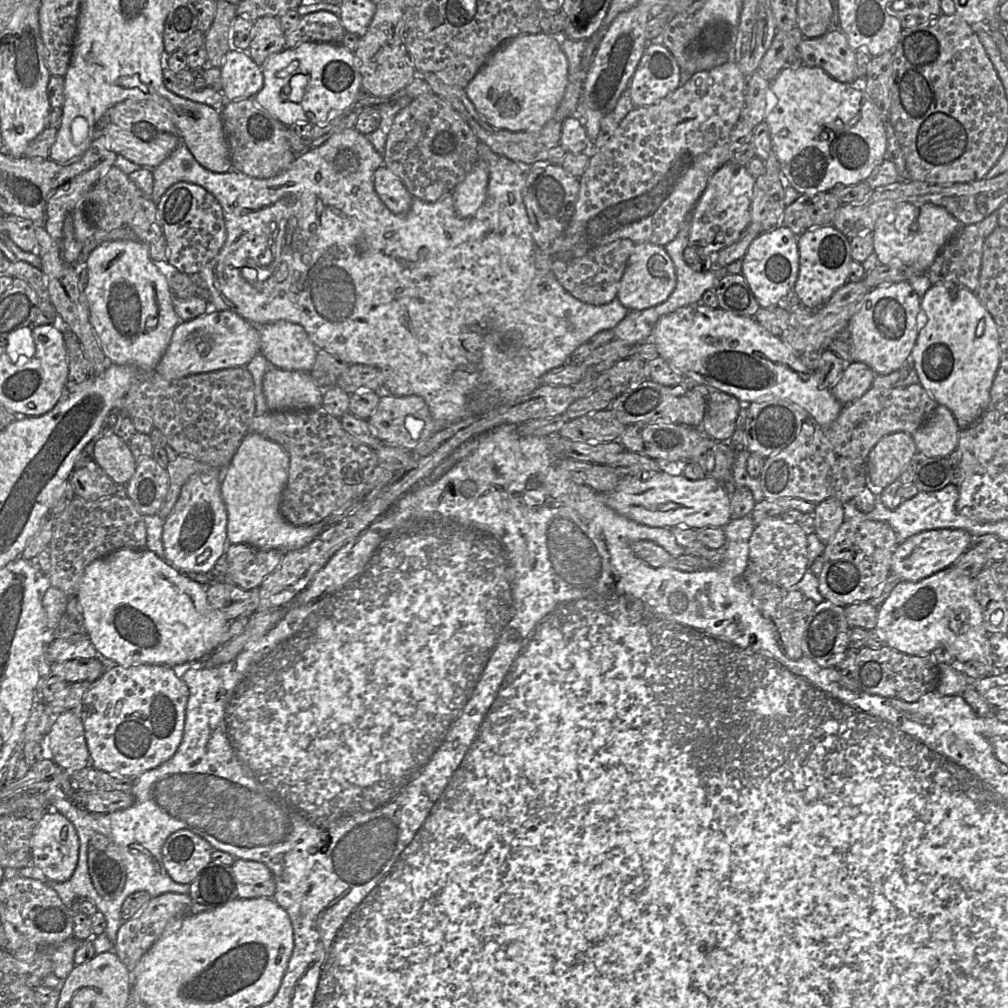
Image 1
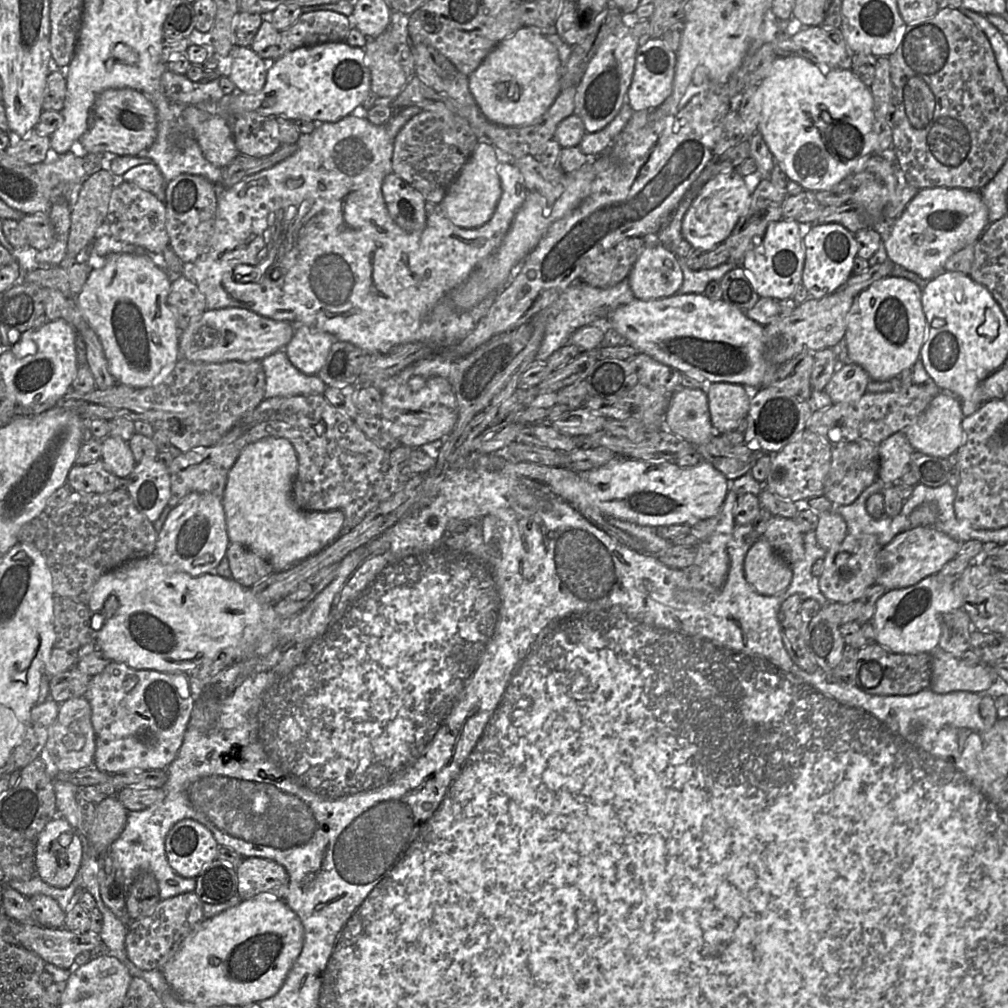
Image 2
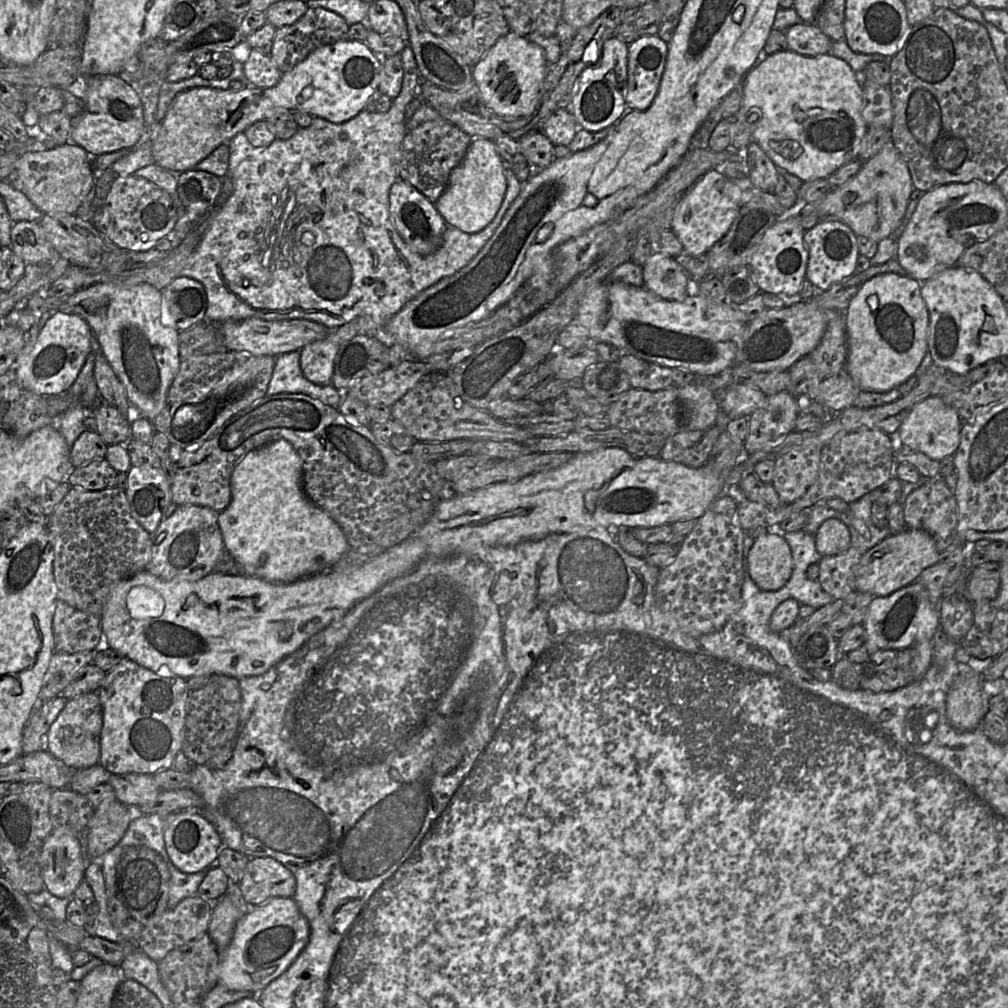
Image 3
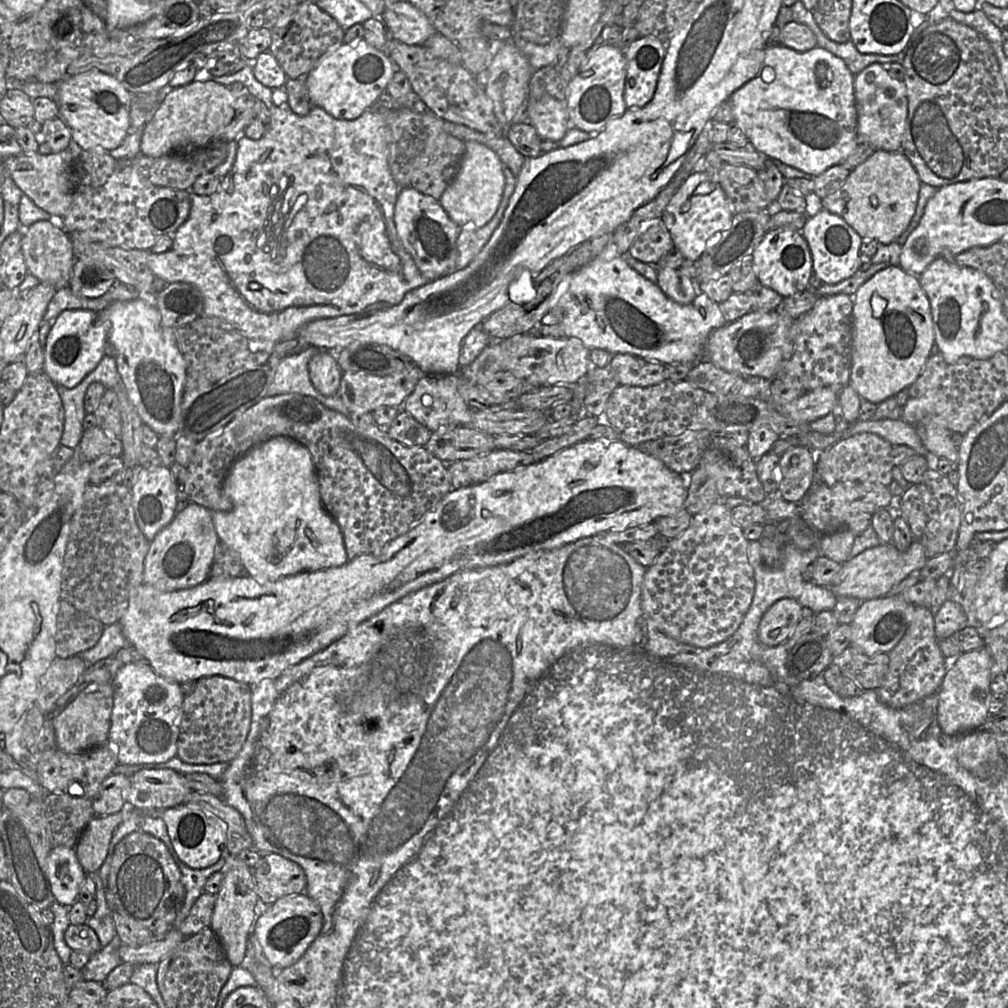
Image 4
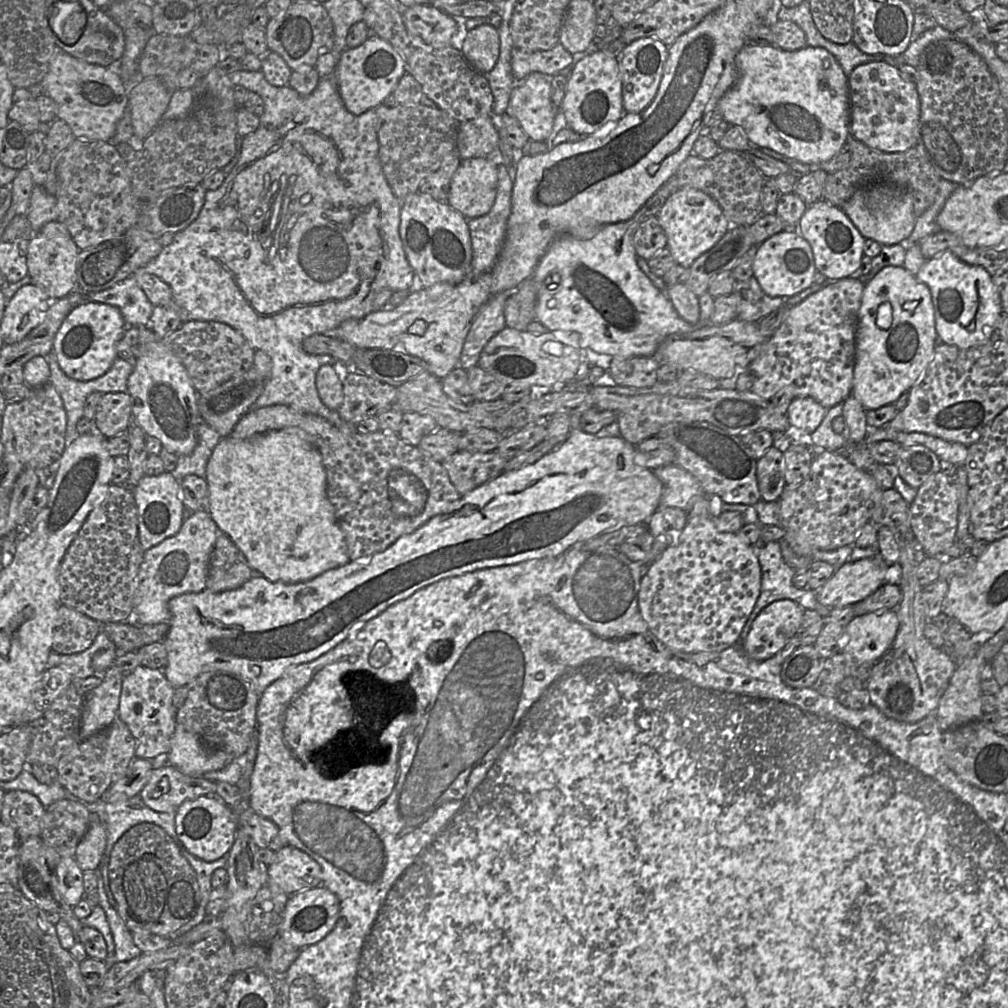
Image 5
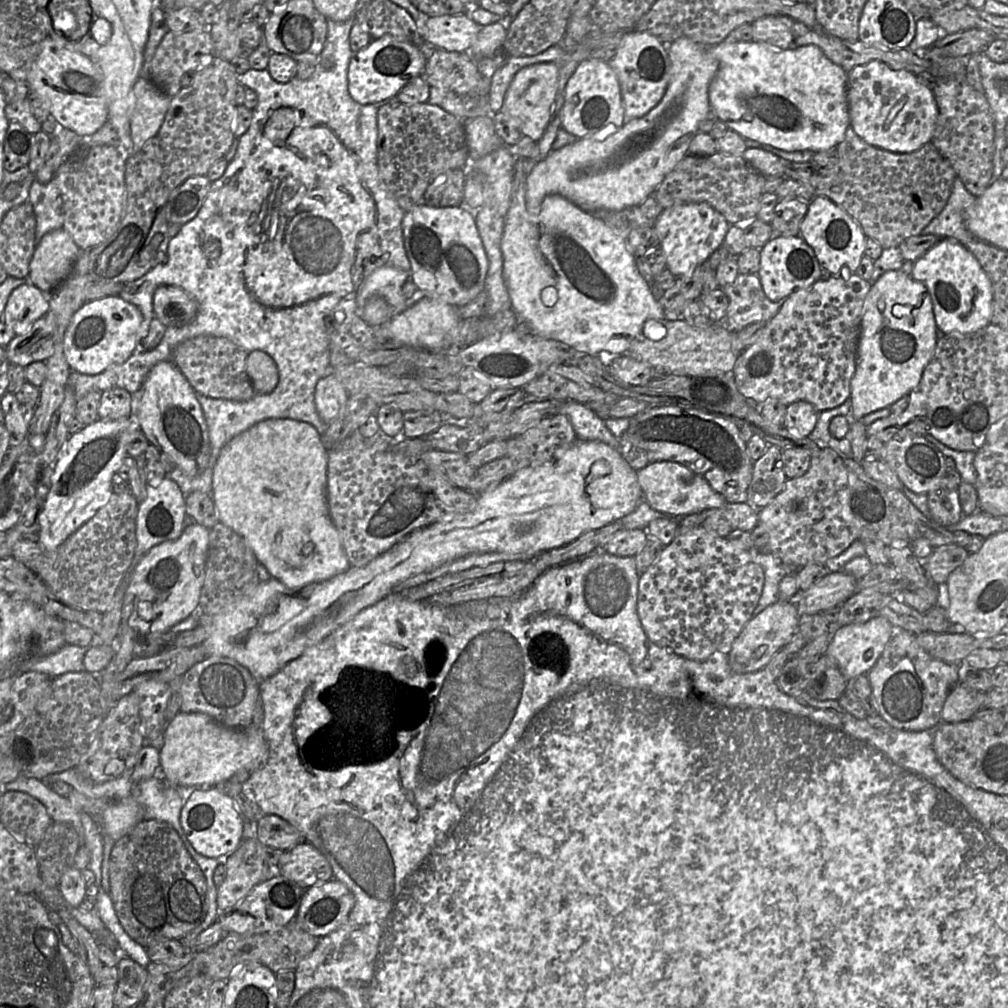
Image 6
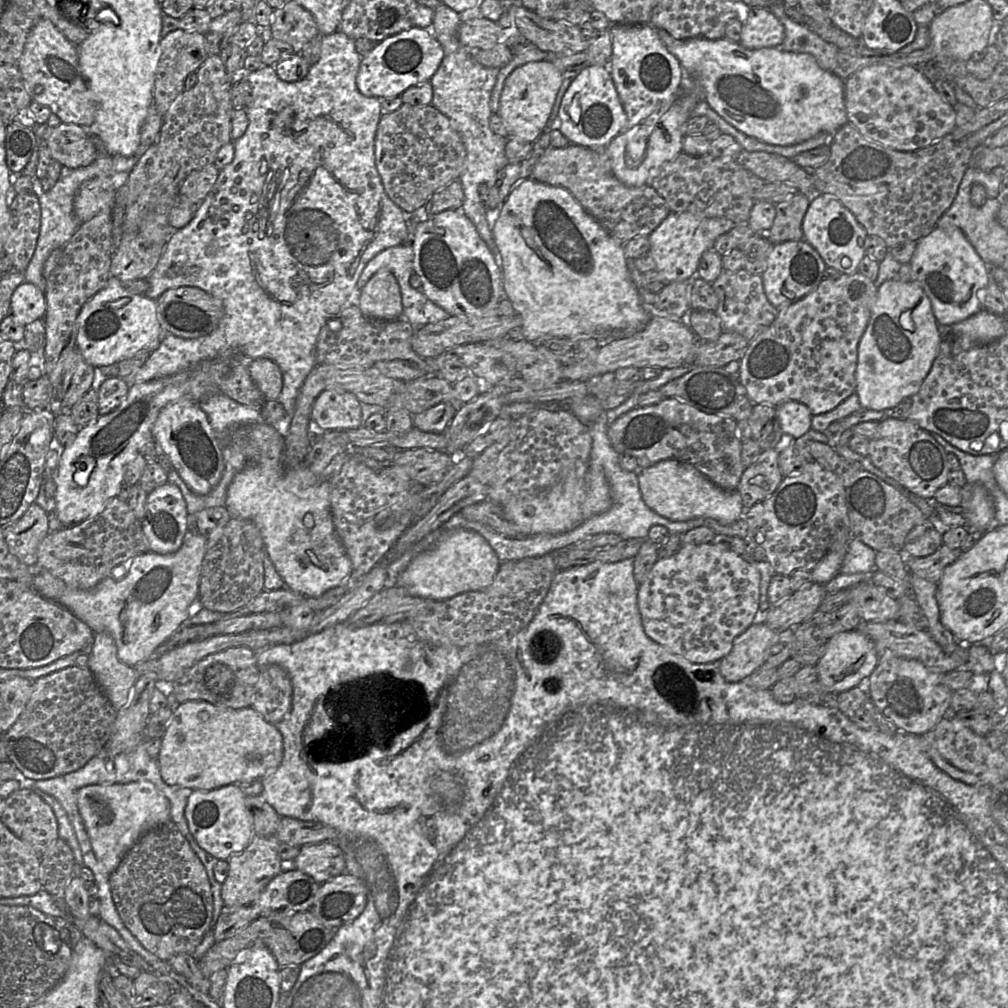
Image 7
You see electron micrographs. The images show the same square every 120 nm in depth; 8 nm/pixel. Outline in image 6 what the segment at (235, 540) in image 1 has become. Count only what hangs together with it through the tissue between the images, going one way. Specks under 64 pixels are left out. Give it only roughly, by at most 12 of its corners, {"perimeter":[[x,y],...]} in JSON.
{"perimeter":[[268,419],[213,469],[219,522],[290,589],[350,568],[312,425]]}

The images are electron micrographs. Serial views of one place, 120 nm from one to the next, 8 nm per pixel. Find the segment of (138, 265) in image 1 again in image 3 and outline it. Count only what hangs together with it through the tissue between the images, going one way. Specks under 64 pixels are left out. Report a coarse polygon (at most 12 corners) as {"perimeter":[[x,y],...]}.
{"perimeter":[[98,282],[86,320],[131,405],[153,420],[181,362],[162,291]]}

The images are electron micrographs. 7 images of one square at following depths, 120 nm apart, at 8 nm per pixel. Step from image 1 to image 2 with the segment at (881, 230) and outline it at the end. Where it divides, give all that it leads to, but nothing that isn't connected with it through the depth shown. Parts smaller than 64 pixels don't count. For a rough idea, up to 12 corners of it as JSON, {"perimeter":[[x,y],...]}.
{"perimeter":[[923,188],[883,243],[931,280],[989,224],[978,190]]}

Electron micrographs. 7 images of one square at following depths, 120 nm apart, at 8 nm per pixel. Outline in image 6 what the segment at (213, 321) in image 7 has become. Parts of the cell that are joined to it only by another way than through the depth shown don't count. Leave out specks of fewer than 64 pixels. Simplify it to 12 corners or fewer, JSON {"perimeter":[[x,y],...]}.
{"perimeter":[[159,286],[155,316],[182,327],[197,313],[196,299],[181,287]]}

